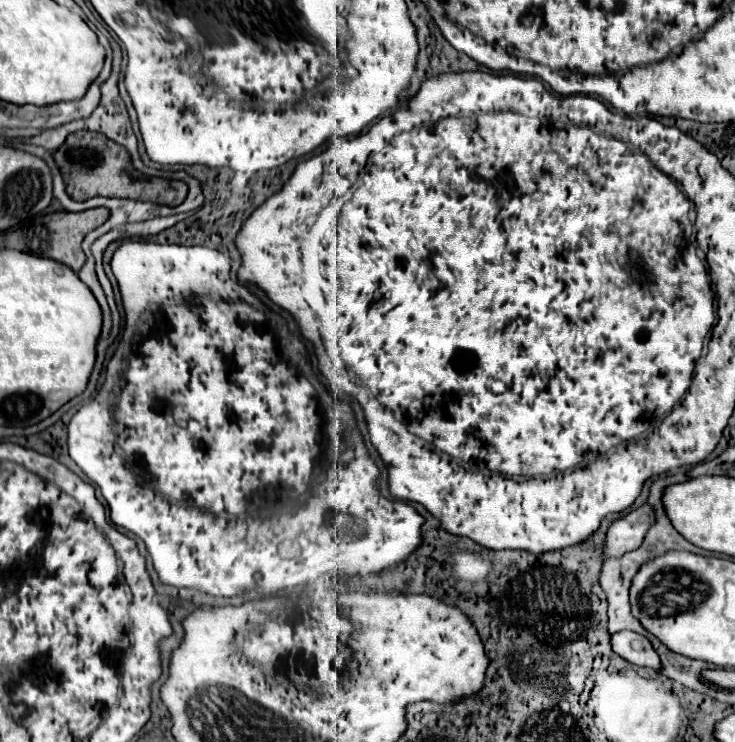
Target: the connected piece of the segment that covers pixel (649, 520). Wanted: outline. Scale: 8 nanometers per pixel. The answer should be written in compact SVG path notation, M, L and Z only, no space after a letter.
M648 503L632 513L628 513L626 517L616 519L608 529L606 551L604 551L606 557L620 557L620 555L640 547L648 527L652 527L654 519L656 519L654 507Z

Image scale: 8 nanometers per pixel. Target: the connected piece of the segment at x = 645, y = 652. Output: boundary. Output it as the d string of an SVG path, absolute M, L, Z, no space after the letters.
M620 631L612 635L612 649L626 661L640 665L640 667L650 667L656 671L662 671L660 655L654 651L650 641L644 635L638 635L634 631Z

